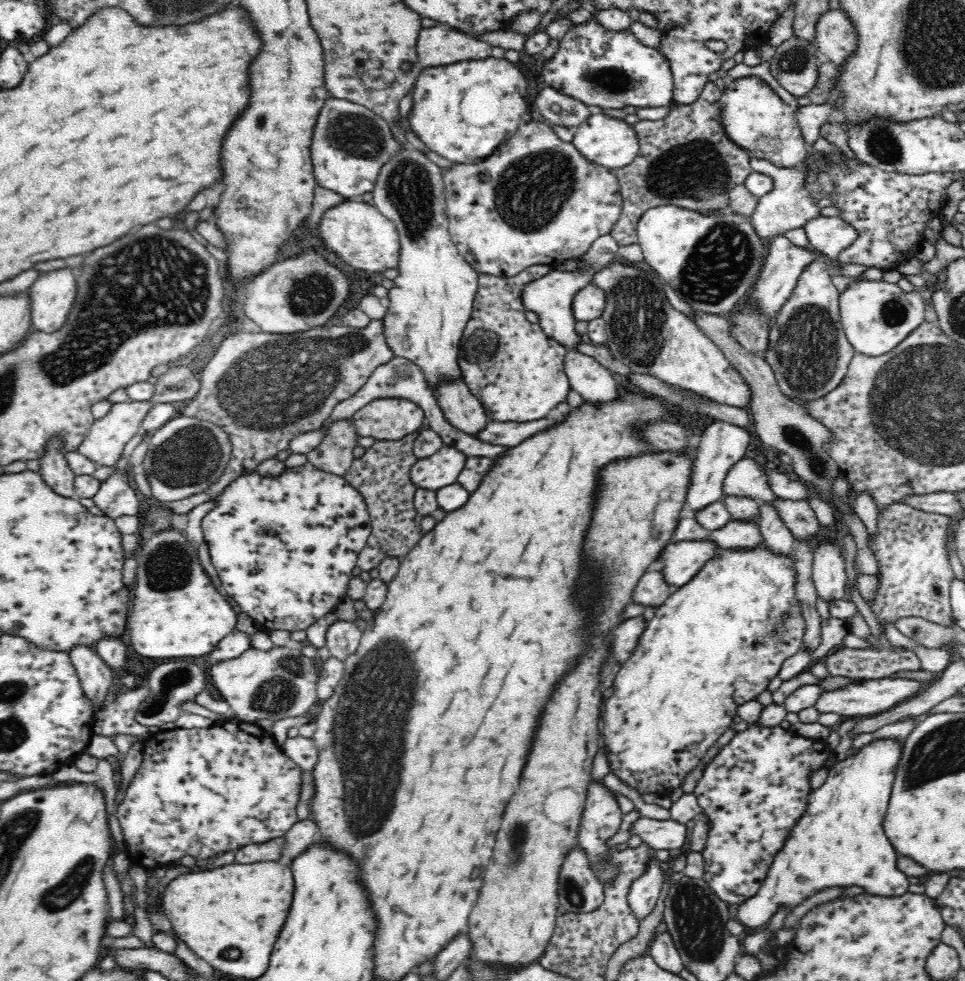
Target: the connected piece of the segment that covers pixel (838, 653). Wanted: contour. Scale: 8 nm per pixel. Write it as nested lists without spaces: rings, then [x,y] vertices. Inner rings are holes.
[[[872,635],[867,640],[875,646],[870,650],[853,650],[848,647],[839,647],[824,660],[831,676],[848,676],[848,678],[880,679],[898,670],[921,670],[920,660],[910,650],[893,652],[896,647],[891,646],[884,636],[882,642],[877,641]]]

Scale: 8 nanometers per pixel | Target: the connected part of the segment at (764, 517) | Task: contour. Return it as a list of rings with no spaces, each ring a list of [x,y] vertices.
[[[760,502],[759,528],[770,550],[777,554],[793,554],[796,545],[794,536],[774,503]]]

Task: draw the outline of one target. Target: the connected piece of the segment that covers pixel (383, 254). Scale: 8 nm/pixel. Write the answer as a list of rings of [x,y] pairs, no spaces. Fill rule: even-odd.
[[[347,199],[345,203],[327,210],[317,234],[321,236],[324,248],[336,252],[354,268],[383,272],[399,265],[400,235],[396,225],[374,205],[360,202],[360,199]]]

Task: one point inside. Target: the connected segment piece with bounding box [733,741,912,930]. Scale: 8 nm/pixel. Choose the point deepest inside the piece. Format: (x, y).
(839, 842)

